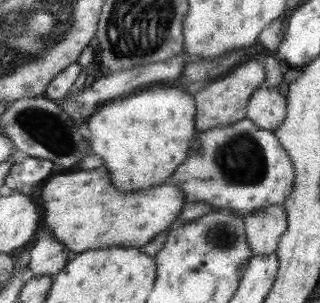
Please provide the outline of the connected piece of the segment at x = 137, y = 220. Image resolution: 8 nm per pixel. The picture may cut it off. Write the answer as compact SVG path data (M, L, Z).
M104 165L93 170L79 170L78 172L56 171L34 191L42 209L41 227L47 227L65 247L75 254L108 247L141 247L162 231L176 225L178 215L187 203L182 189L170 183L169 180L143 191L123 193L112 184L110 171Z

